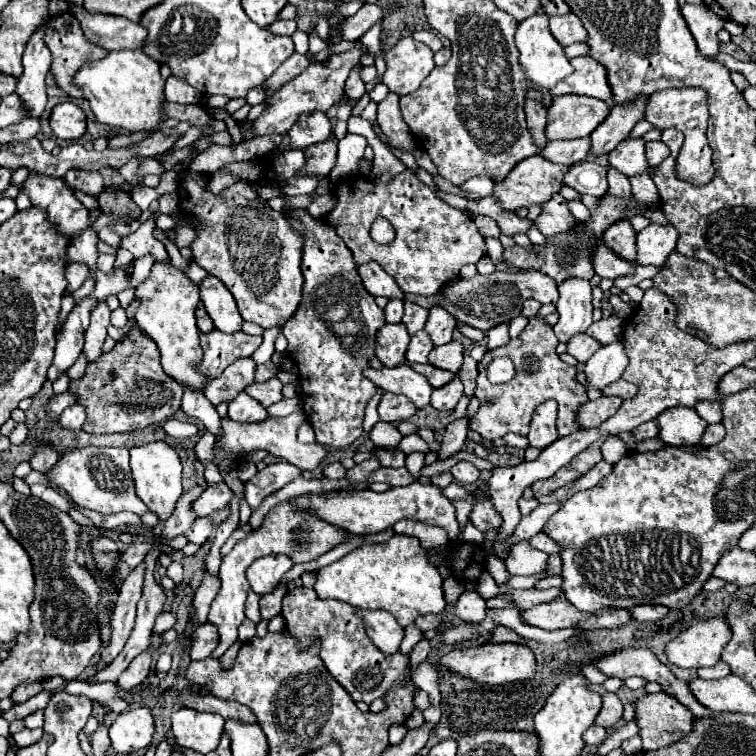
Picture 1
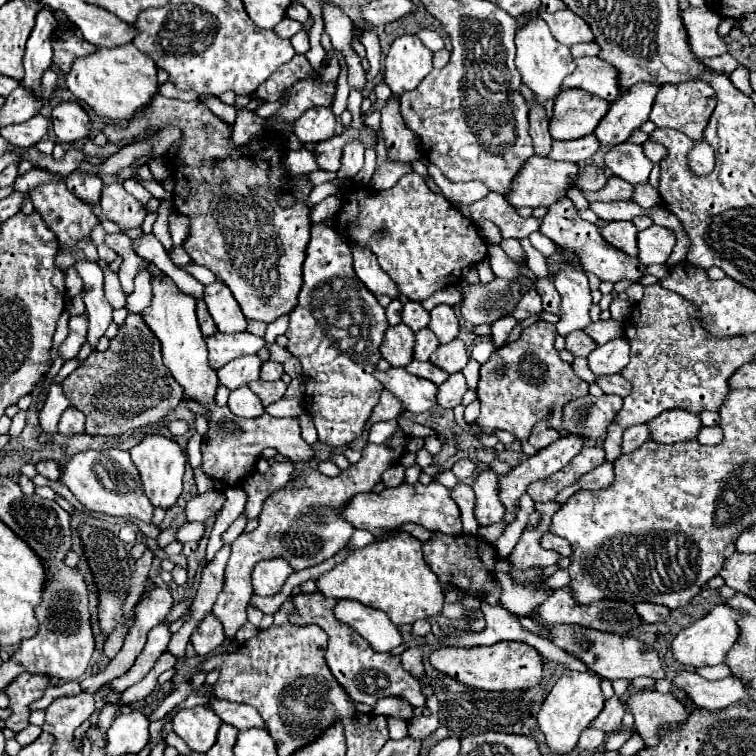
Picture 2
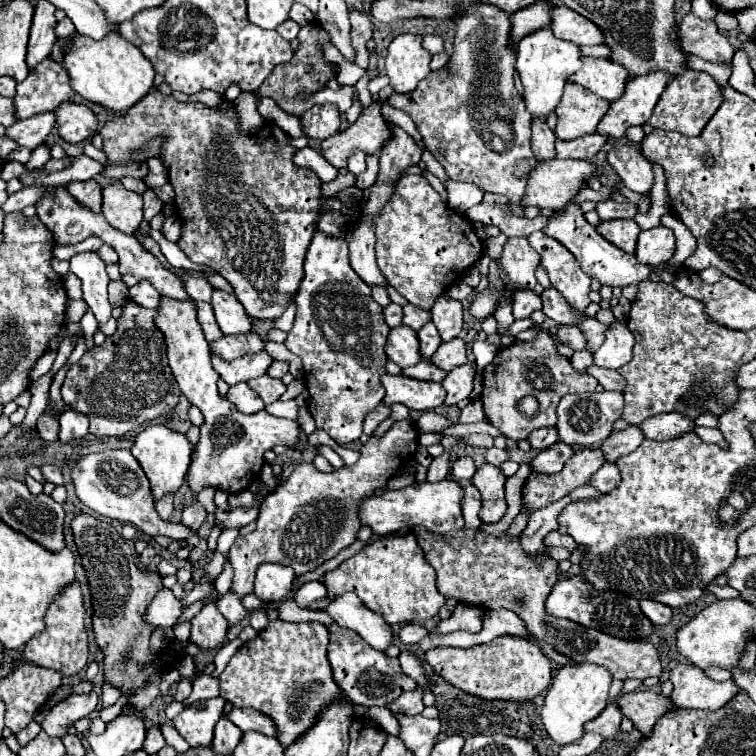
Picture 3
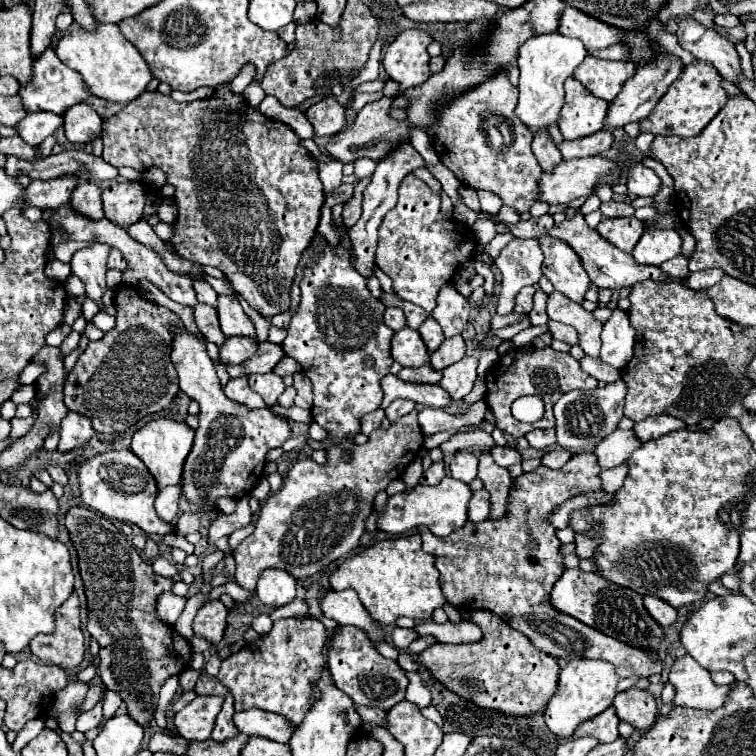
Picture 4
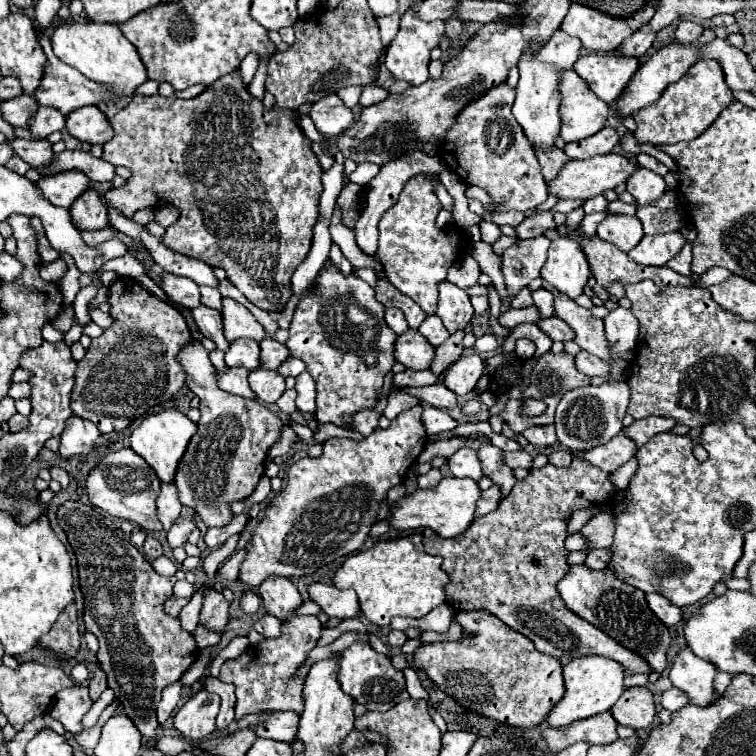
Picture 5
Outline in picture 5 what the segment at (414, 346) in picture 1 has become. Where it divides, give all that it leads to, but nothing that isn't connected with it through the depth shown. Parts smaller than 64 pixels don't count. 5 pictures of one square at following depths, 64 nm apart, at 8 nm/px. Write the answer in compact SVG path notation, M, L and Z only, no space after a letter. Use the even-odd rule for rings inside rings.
M428 316L422 326L418 328L422 332L422 336L426 336L426 340L432 344L432 346L440 346L442 342L446 342L450 338L450 332L444 328L444 322L440 316Z

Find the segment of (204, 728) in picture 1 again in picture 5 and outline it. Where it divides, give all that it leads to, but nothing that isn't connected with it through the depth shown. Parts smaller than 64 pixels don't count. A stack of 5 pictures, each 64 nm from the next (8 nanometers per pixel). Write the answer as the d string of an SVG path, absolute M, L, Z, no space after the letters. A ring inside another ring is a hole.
M208 690L194 694L174 716L174 726L186 738L206 738L216 730L220 696Z

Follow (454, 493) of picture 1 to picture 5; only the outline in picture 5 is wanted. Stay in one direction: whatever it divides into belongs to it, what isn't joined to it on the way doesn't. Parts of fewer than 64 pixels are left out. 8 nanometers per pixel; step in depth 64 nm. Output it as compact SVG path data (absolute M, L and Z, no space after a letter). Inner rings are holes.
M490 486L488 490L482 492L482 498L478 500L476 504L476 516L484 516L488 512L492 512L498 502L502 500L502 492L500 492L500 486Z

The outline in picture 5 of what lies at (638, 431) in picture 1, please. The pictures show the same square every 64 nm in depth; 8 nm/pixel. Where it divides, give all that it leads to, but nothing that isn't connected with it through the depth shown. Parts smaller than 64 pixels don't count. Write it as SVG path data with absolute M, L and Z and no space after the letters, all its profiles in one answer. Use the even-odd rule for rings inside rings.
M620 432L620 434L616 434L616 438L612 438L604 446L576 452L574 458L582 458L582 460L590 462L592 466L602 468L604 472L616 472L622 464L626 464L636 454L636 450L638 448L632 446L632 440L626 438L624 432Z

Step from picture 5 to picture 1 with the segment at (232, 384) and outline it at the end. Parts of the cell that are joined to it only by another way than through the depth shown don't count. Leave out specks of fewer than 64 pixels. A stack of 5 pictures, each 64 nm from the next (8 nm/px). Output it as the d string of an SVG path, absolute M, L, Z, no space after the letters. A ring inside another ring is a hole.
M240 392L236 398L228 404L228 414L236 422L260 422L262 418L268 418L268 412L260 402L256 402L246 392Z

